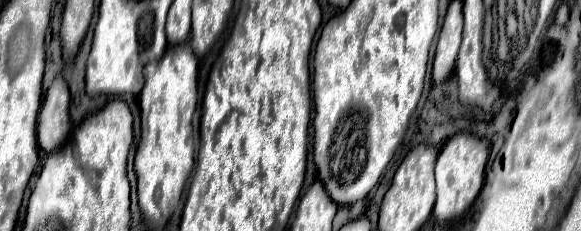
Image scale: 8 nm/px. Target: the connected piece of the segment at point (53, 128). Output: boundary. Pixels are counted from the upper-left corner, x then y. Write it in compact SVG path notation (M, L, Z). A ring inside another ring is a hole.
M59 75L47 89L39 119L37 119L37 141L45 153L59 149L71 131L69 121L69 87Z

